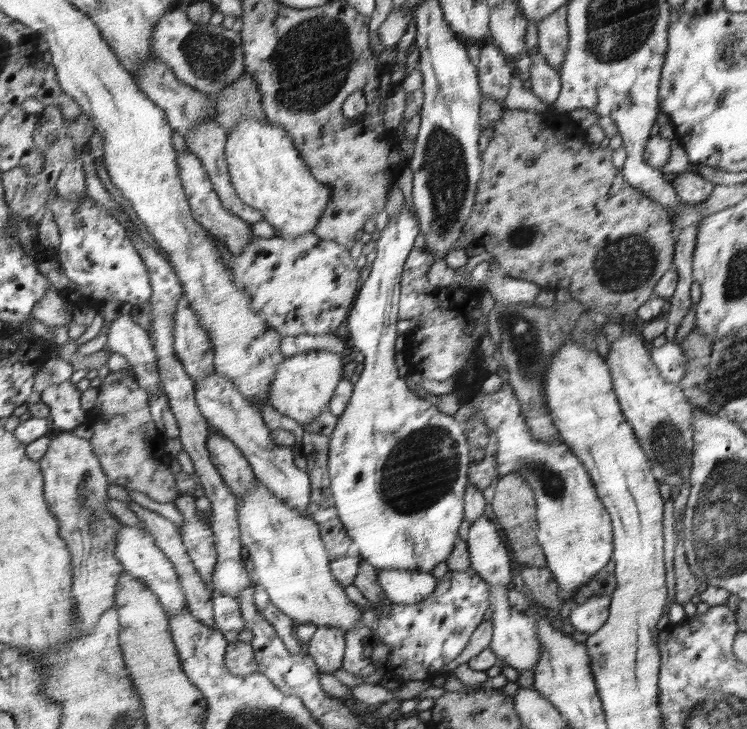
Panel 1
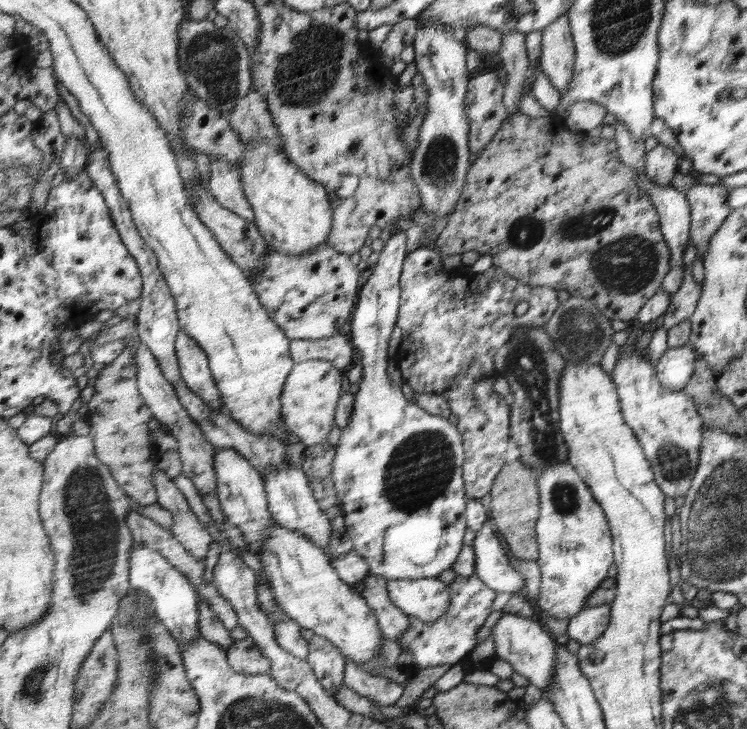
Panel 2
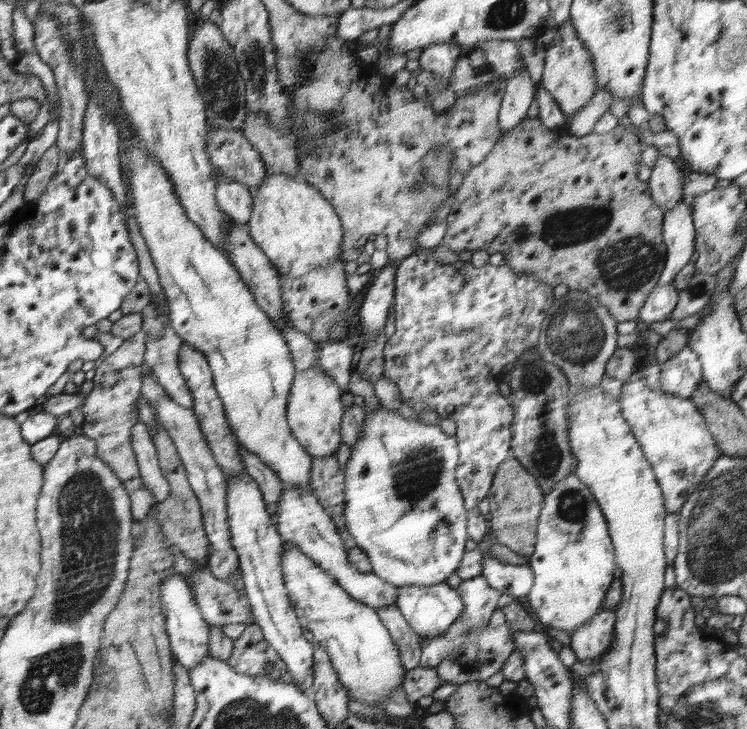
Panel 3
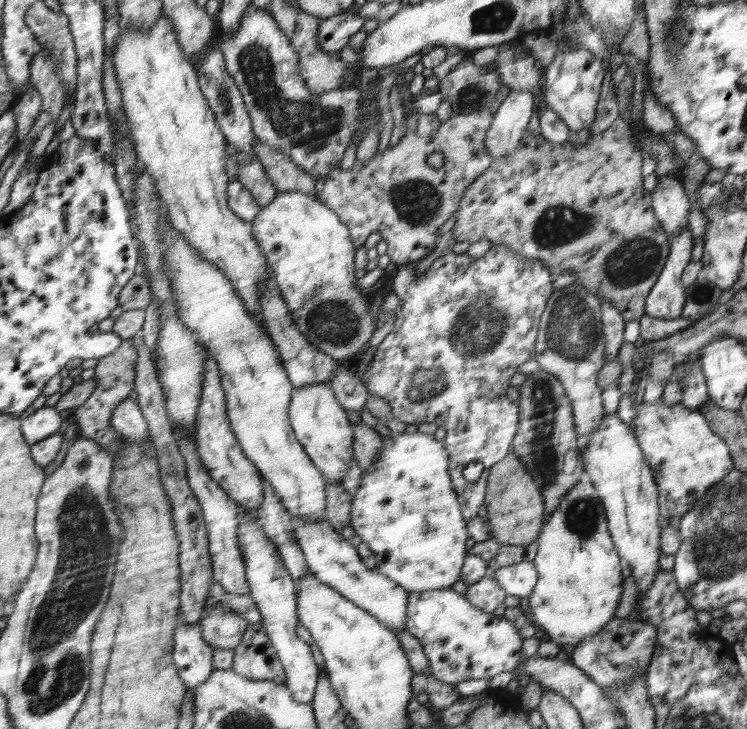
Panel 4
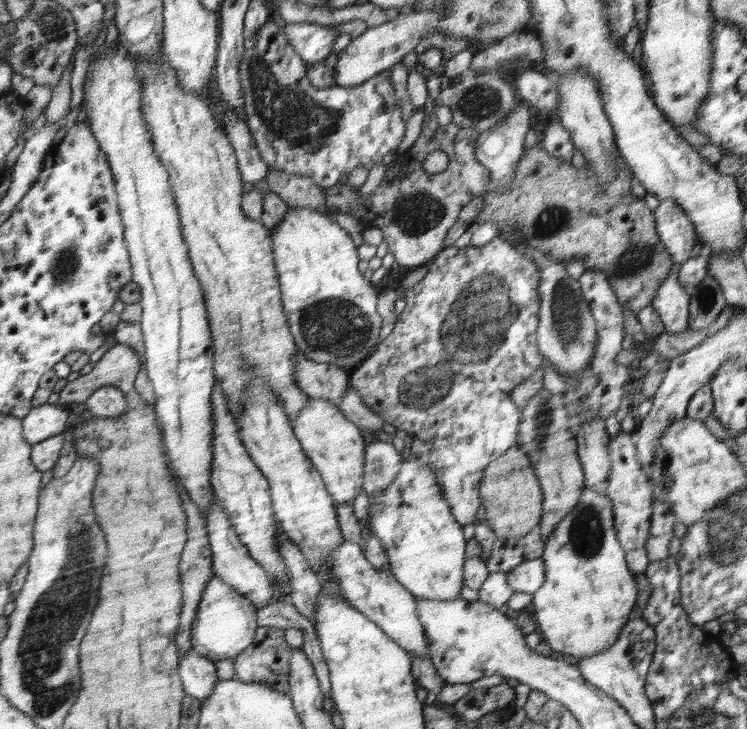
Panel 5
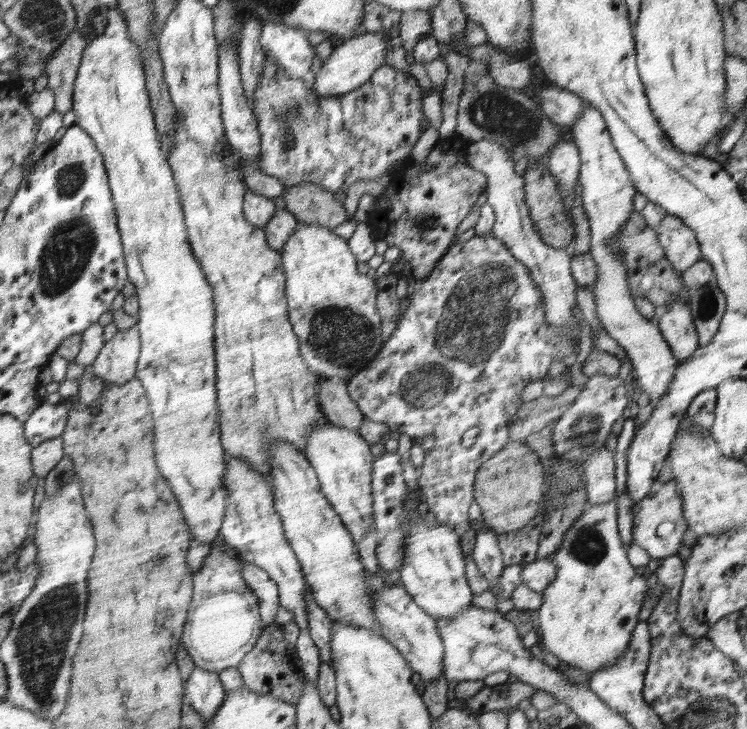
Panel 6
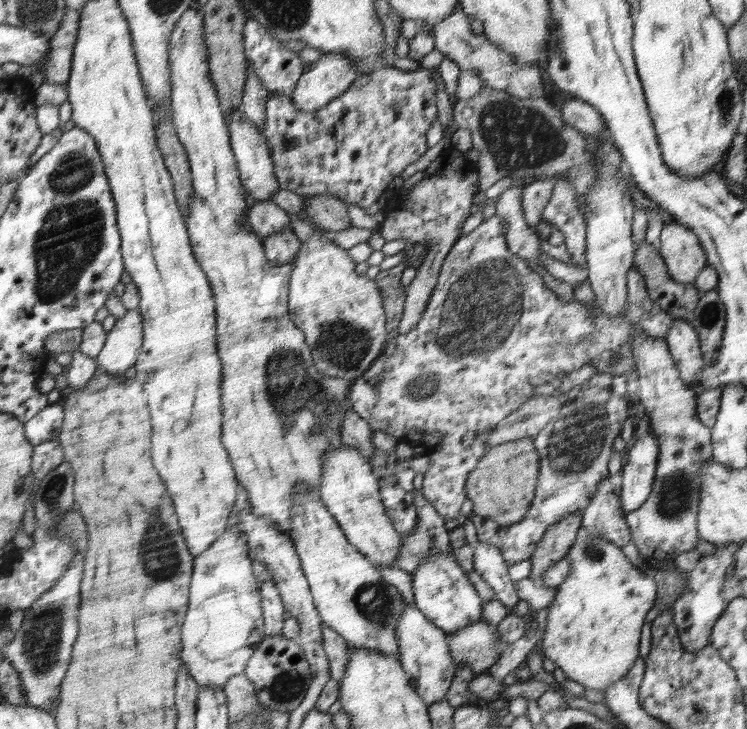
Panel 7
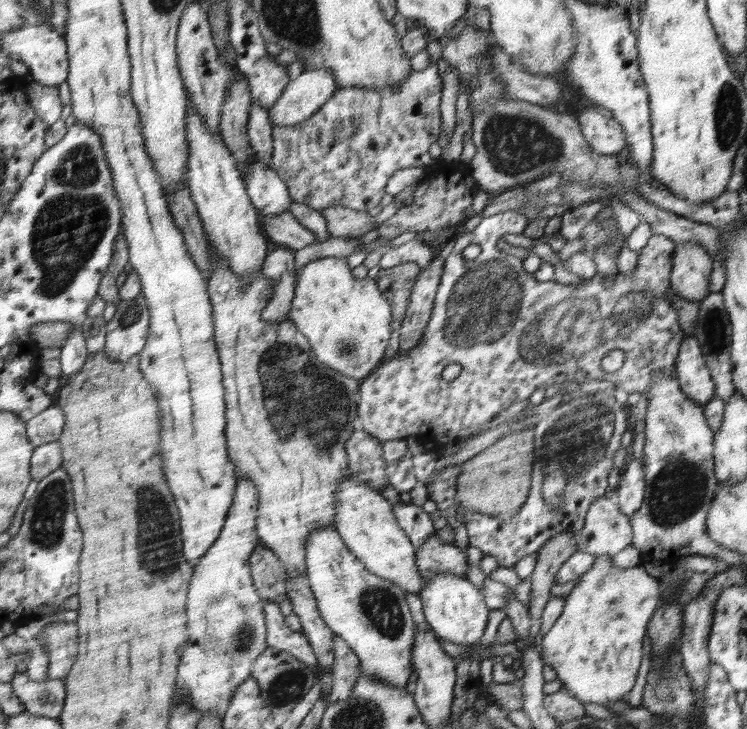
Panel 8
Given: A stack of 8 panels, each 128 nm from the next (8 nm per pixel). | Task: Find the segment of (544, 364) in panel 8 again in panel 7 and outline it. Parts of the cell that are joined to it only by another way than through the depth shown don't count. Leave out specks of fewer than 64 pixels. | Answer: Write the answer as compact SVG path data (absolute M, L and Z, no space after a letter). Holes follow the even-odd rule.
M494 214L455 243L444 259L439 280L416 326L406 334L399 333L380 359L352 382L348 391L351 408L366 420L372 431L382 430L400 439L414 432L428 432L426 447L431 459L424 473L421 494L445 520L461 519L460 507L467 499L467 480L487 454L488 436L504 418L533 398L536 386L548 385L561 372L568 376L586 363L595 363L598 374L627 377L630 367L635 370L634 349L630 347L636 329L642 329L651 337L666 339L675 324L674 318L650 297L638 304L629 303L624 314L612 318L602 314L596 304L582 306L575 299L560 300L540 282L536 272L526 266L520 270L520 264L514 268L516 266L510 266L508 270L502 220ZM612 358L621 360L612 363ZM470 431L477 432L475 440L464 446L462 437Z

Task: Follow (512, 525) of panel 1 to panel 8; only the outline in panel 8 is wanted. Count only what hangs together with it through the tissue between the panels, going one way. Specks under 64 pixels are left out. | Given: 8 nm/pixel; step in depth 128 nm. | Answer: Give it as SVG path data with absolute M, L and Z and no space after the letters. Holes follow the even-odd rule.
M532 429L508 434L480 454L462 463L462 472L457 479L458 498L456 502L464 508L504 520L518 515L530 493L535 449L533 442Z

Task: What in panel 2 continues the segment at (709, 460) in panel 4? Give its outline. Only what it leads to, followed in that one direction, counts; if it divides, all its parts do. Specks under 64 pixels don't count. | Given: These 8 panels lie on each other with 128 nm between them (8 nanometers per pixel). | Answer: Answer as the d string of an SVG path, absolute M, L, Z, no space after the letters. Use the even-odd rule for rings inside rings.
M624 346L620 348L620 354L622 356L617 359L611 378L618 390L623 420L634 430L643 452L647 453L659 488L673 499L684 496L701 462L705 434L702 432L702 418L686 394L663 388L654 366L648 358L637 357L634 347Z

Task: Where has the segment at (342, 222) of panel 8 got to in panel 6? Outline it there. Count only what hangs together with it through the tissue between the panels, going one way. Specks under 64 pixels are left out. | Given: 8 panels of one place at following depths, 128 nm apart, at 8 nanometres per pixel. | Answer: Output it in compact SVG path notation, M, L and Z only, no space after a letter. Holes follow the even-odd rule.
M312 183L288 185L283 198L286 210L298 221L334 228L348 220L345 208L336 195L318 185Z

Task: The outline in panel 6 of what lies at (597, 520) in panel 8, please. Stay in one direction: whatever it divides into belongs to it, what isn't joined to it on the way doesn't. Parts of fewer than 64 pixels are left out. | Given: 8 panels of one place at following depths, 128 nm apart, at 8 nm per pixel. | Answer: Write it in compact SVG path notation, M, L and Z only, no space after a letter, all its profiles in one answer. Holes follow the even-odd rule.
M600 447L587 462L582 463L582 474L586 476L586 492L590 506L606 503L616 496L613 451Z

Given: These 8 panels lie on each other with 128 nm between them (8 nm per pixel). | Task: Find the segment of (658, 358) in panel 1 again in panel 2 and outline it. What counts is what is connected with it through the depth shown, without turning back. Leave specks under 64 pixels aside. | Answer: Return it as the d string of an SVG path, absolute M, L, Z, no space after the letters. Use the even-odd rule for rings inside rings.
M688 343L680 348L666 349L655 367L663 388L672 391L684 389L694 373L696 360L694 349Z

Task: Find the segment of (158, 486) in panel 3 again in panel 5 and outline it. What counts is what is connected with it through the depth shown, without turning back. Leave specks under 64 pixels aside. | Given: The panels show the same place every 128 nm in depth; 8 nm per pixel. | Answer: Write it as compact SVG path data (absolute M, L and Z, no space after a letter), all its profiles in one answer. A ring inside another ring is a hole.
M112 386L100 388L92 393L88 400L84 400L84 405L95 417L104 419L120 419L128 413L124 393Z

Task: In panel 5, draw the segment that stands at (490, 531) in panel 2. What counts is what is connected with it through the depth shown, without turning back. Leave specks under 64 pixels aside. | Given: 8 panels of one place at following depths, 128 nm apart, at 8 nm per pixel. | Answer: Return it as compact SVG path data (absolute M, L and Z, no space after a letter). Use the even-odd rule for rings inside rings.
M542 558L520 563L518 567L512 568L507 574L508 584L515 592L526 592L530 595L538 591L547 580L547 568Z

